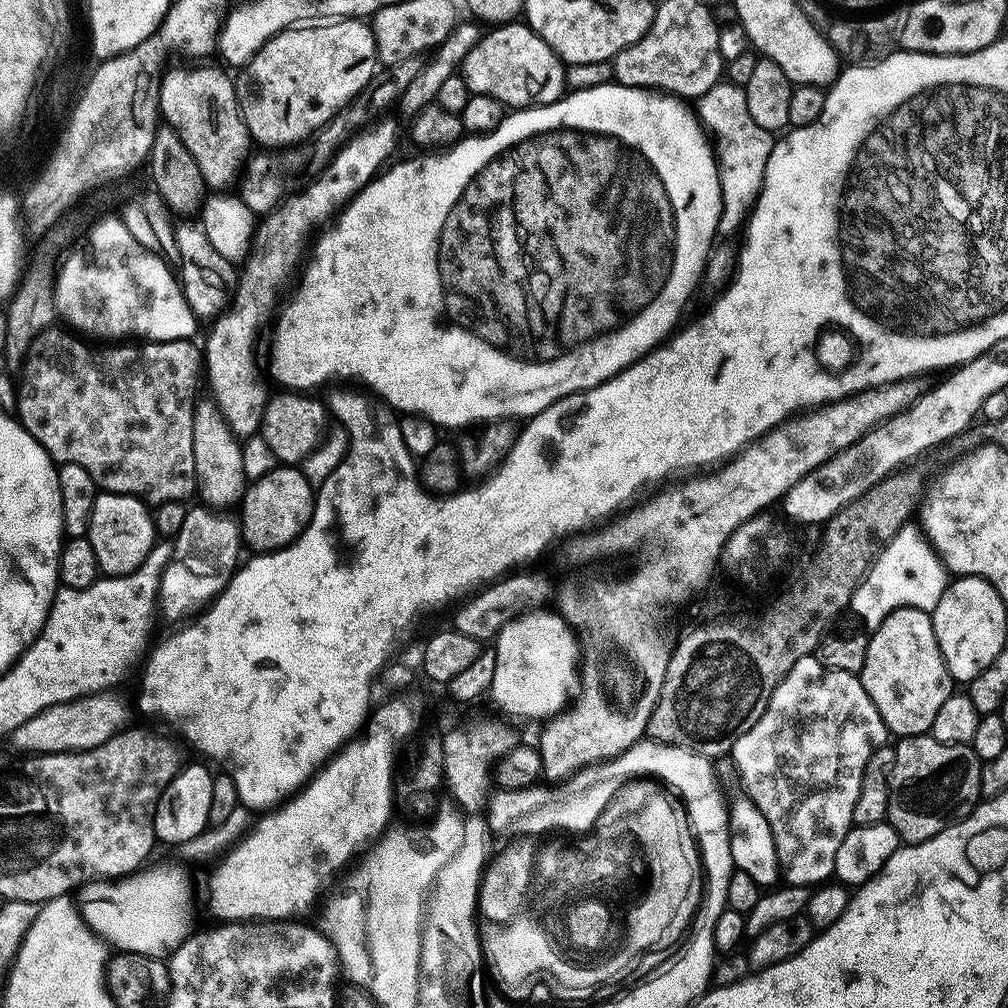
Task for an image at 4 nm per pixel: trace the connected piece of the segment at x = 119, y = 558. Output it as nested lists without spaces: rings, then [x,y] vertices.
[[[101,491],[90,514],[87,539],[94,546],[98,566],[105,577],[128,576],[142,566],[145,558],[158,543],[156,524],[152,521],[149,505],[136,496]]]

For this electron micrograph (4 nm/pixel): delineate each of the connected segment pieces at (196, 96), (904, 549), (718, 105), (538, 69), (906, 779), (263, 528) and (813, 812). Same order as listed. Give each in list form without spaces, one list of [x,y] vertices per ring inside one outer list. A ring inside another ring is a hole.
[[[172,68],[160,77],[160,115],[163,123],[176,131],[178,138],[186,142],[186,150],[194,154],[198,170],[202,170],[205,185],[212,190],[224,190],[227,184],[237,181],[238,173],[250,152],[248,127],[240,113],[240,100],[236,96],[236,84],[220,68]]]
[[[906,526],[884,547],[876,557],[864,579],[854,590],[850,612],[853,612],[868,630],[875,630],[889,614],[899,608],[920,608],[923,612],[931,613],[934,606],[938,606],[938,598],[942,598],[944,589],[950,583],[949,573],[944,567],[935,548],[932,547],[927,535],[919,527]]]
[[[722,80],[708,90],[697,104],[699,123],[712,132],[716,146],[715,150],[713,144],[721,196],[721,214],[716,231],[719,237],[730,238],[728,236],[741,229],[749,204],[755,201],[760,193],[766,162],[769,161],[776,140],[773,133],[763,130],[754,118],[750,118],[743,87]]]
[[[505,22],[488,31],[466,54],[462,65],[464,81],[473,94],[498,98],[498,102],[512,110],[553,104],[565,95],[565,65],[551,46],[527,23]]]
[[[930,734],[905,736],[894,744],[896,761],[888,777],[887,823],[904,844],[921,844],[969,816],[981,799],[982,761],[966,744],[938,742]]]
[[[277,466],[264,477],[247,485],[242,501],[242,540],[256,554],[275,552],[301,536],[316,508],[316,497],[311,482],[296,466]]]
[[[813,654],[806,658],[798,658],[798,662],[790,666],[788,673],[780,680],[780,685],[772,691],[772,697],[762,718],[758,718],[758,722],[754,722],[754,726],[750,726],[750,730],[746,730],[746,734],[742,734],[738,742],[734,742],[730,760],[736,763],[736,772],[740,775],[741,786],[744,787],[743,795],[752,800],[754,806],[762,810],[766,822],[770,822],[770,830],[774,834],[776,843],[776,853],[780,859],[780,870],[788,884],[819,886],[835,873],[834,858],[838,858],[838,846],[842,846],[842,838],[846,838],[846,834],[854,826],[852,822],[854,802],[858,802],[858,790],[862,790],[862,774],[866,770],[866,762],[870,762],[876,750],[885,747],[889,740],[889,730],[882,722],[874,702],[870,702],[870,694],[866,694],[859,675],[846,670],[830,670],[821,662],[819,655]]]

